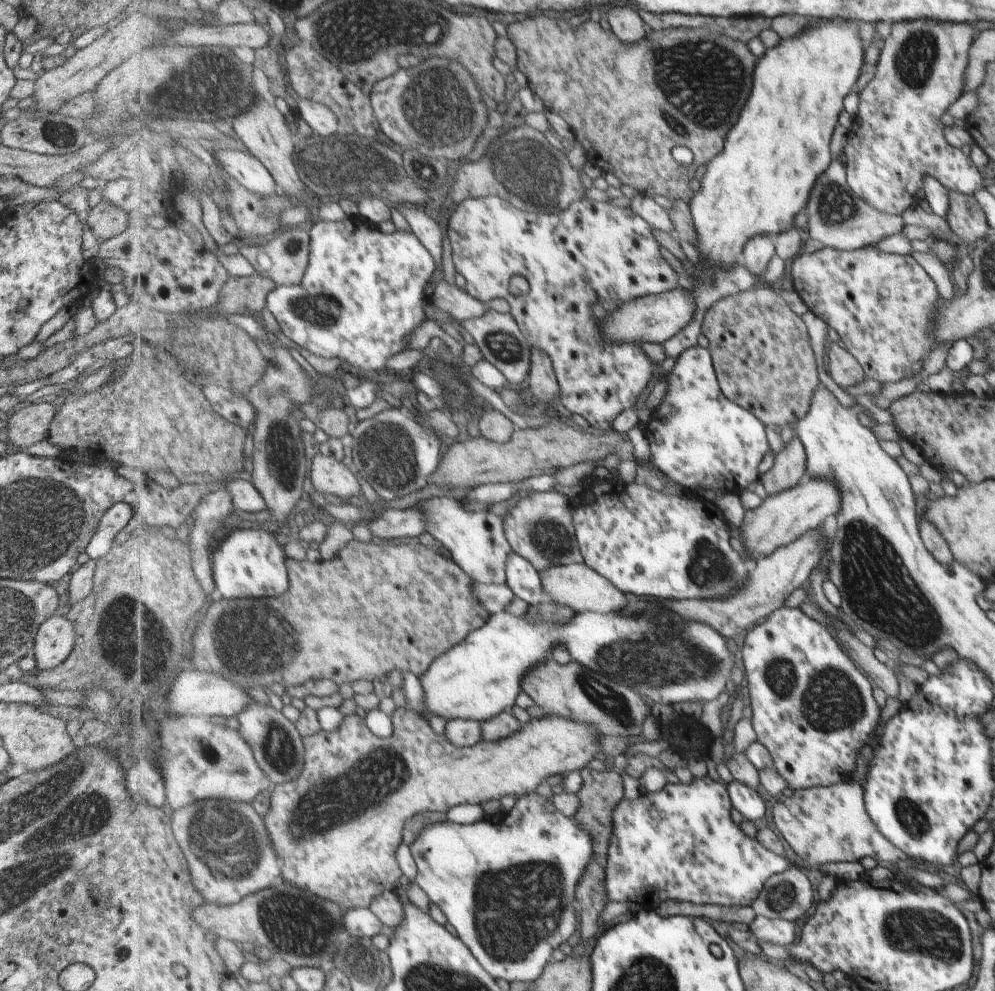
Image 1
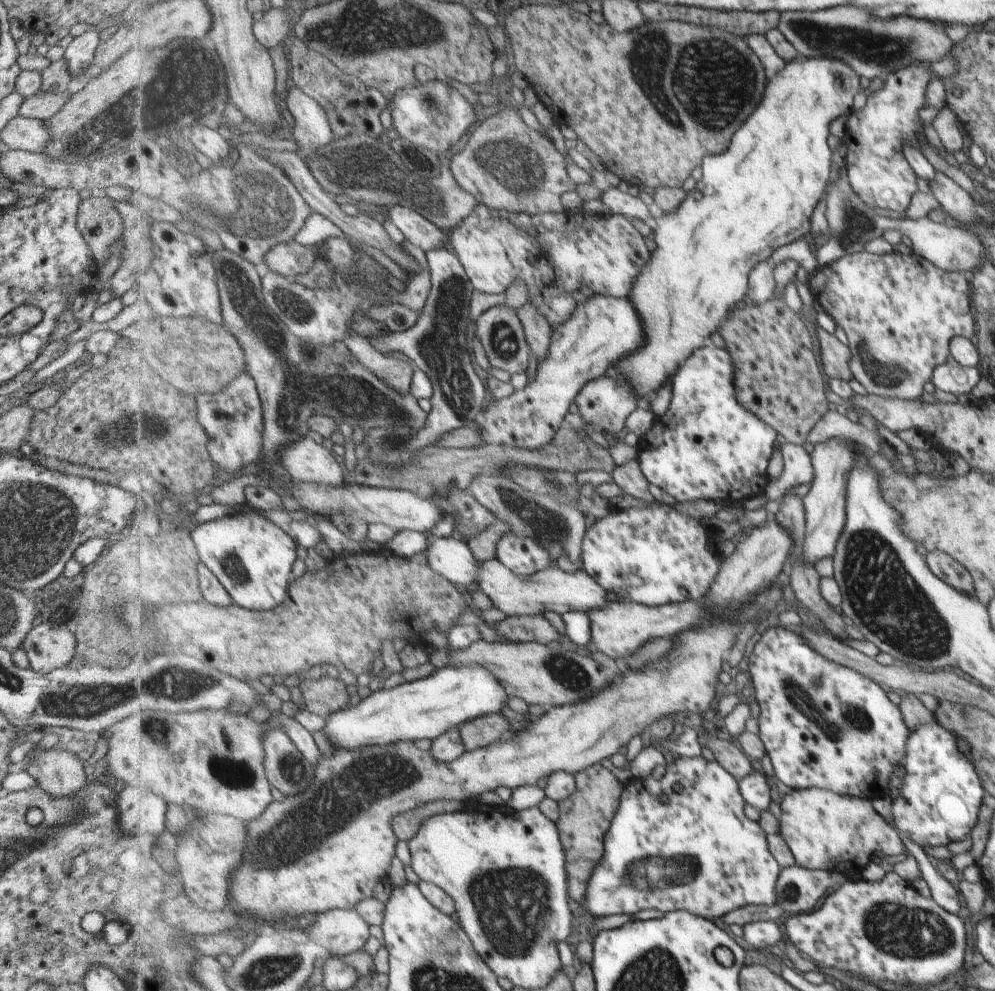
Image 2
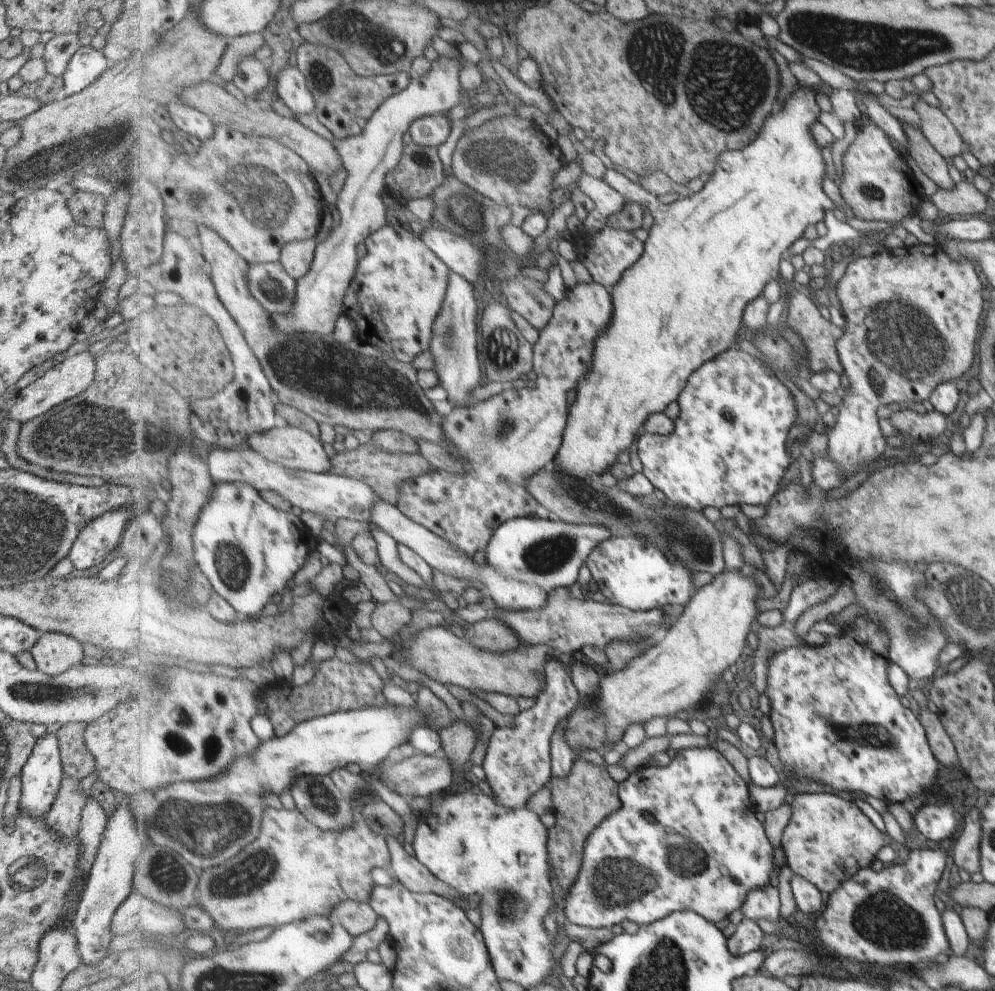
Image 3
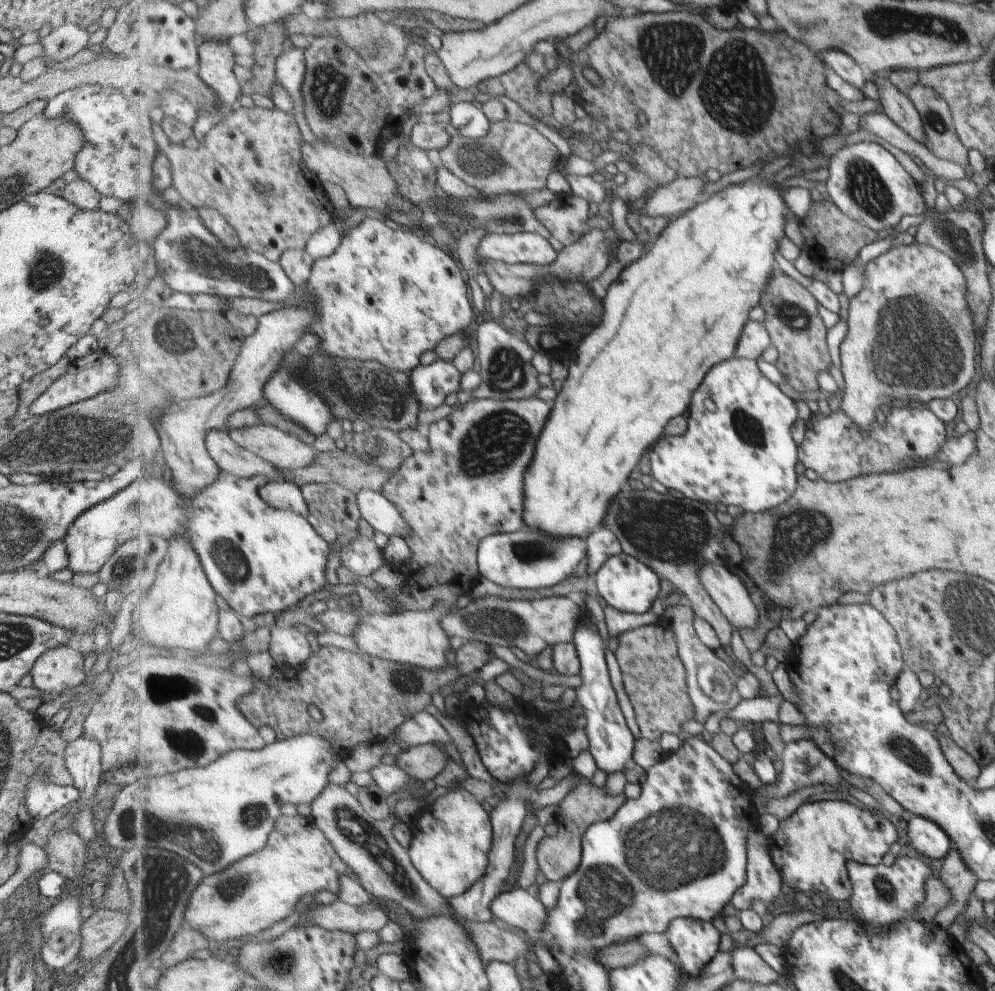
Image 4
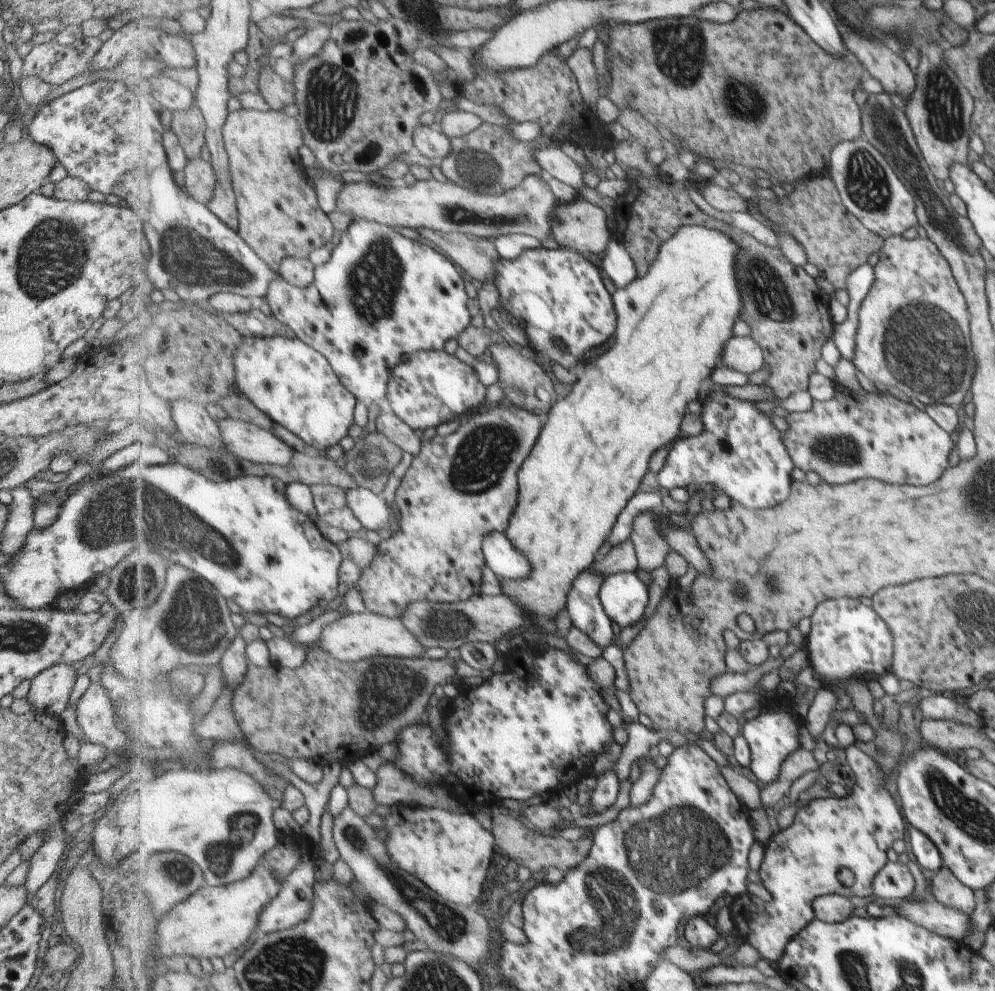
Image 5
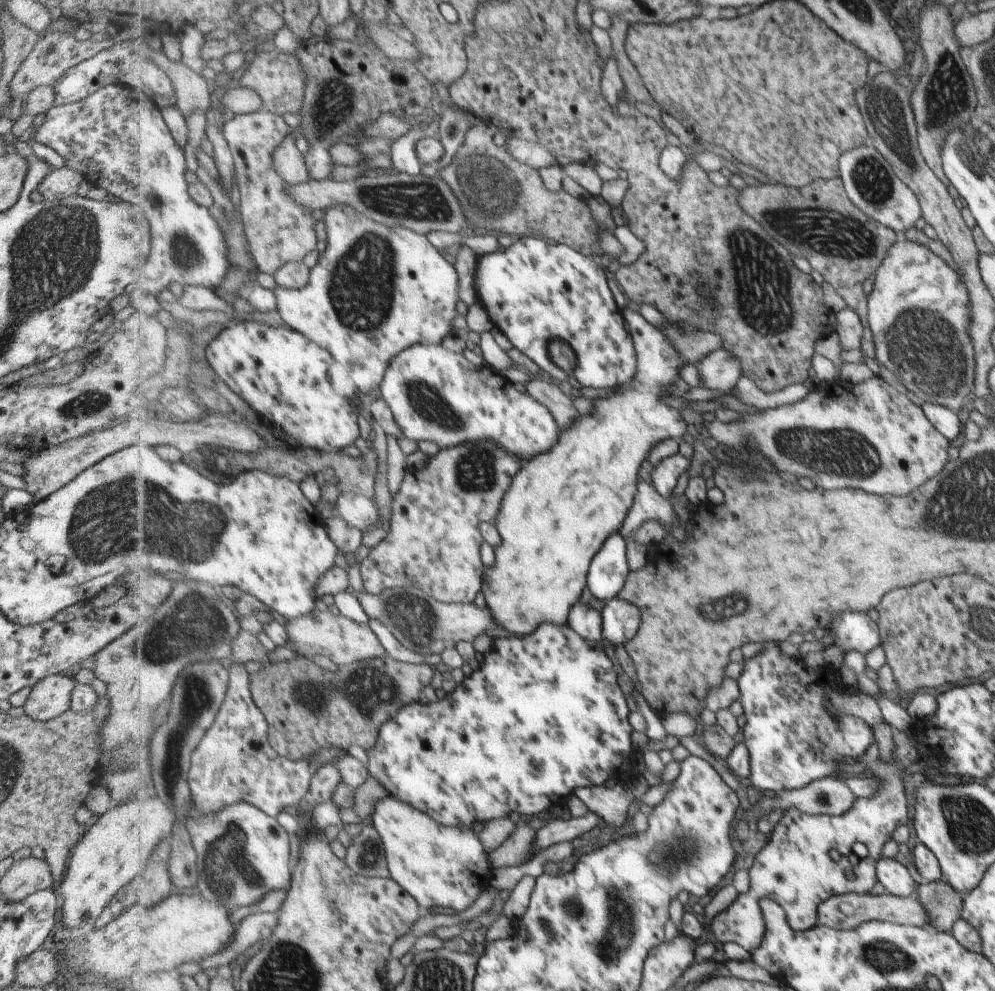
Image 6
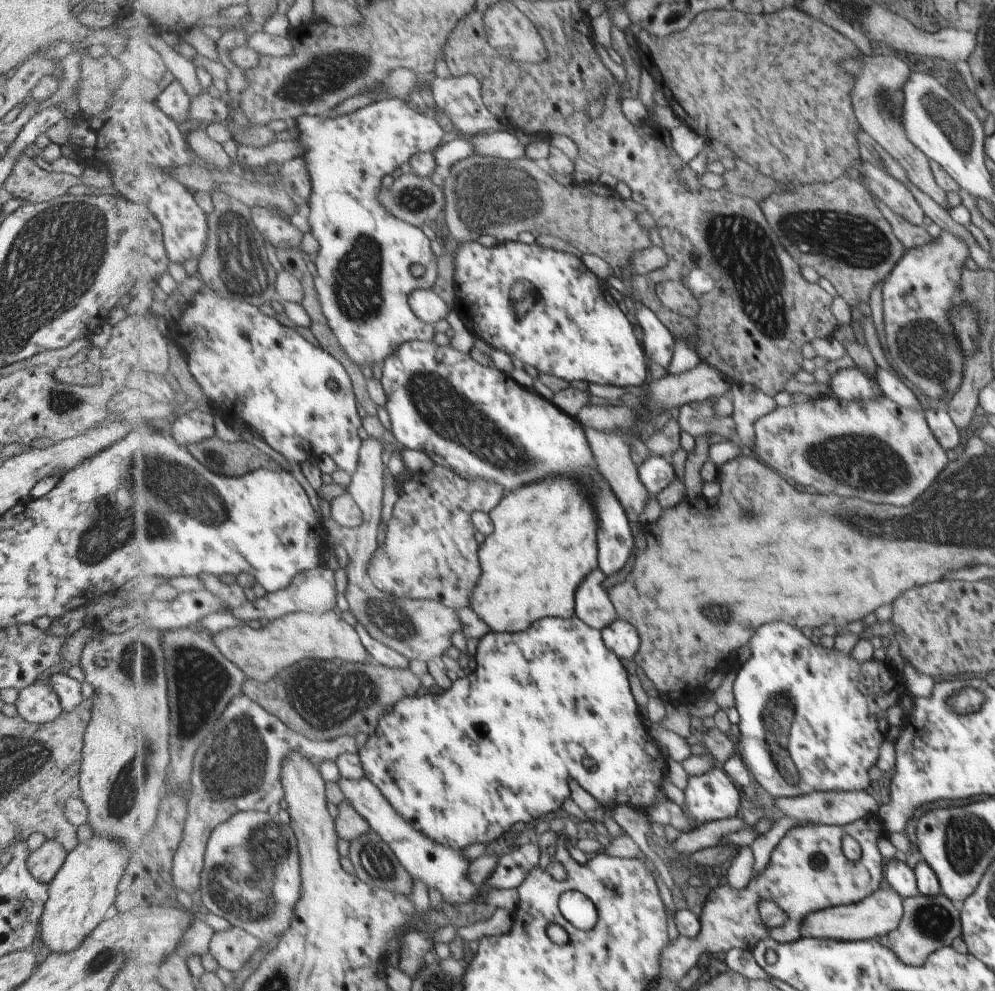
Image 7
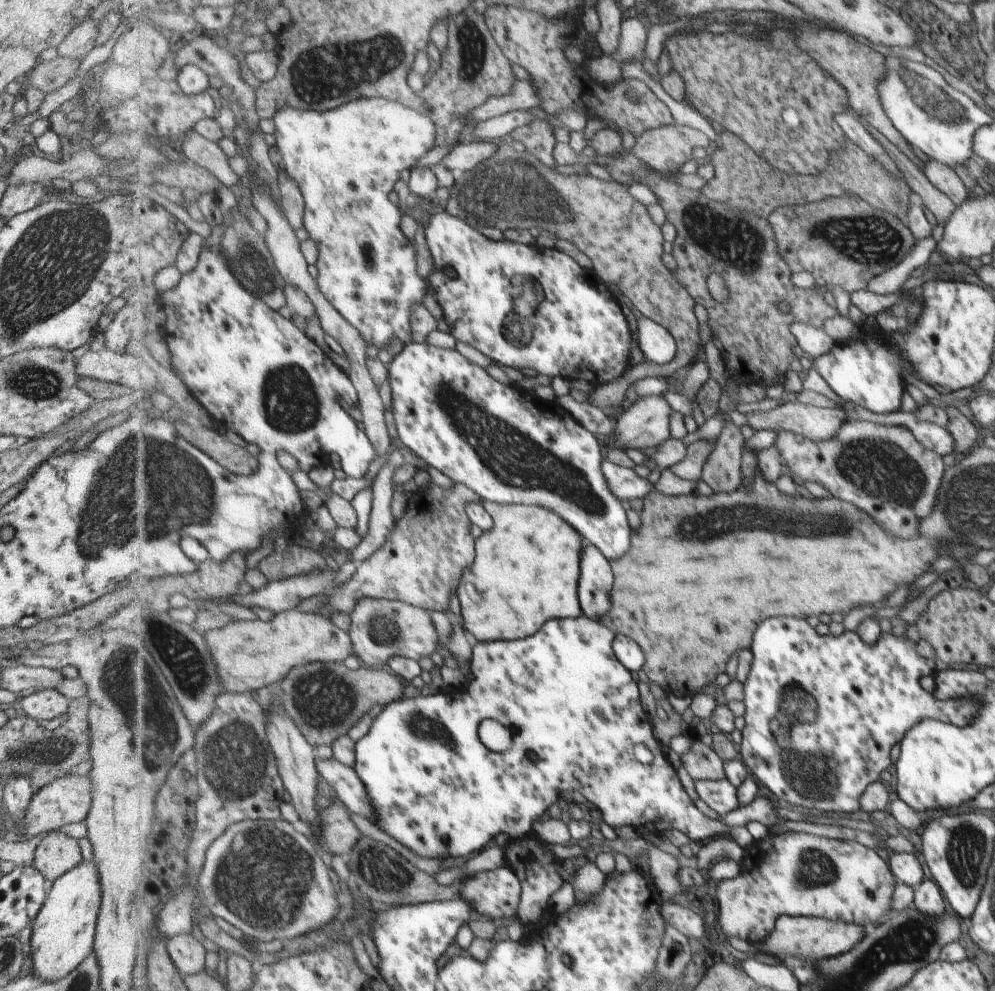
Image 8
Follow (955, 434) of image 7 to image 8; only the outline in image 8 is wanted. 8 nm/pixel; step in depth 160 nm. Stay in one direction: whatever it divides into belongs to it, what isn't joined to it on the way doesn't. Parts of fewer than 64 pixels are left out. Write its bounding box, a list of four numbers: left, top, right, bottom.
[842,402,954,457]

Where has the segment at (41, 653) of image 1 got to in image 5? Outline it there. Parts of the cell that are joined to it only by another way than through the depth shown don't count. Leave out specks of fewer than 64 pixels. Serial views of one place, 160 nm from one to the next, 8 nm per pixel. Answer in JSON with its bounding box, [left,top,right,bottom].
[27,665,77,719]

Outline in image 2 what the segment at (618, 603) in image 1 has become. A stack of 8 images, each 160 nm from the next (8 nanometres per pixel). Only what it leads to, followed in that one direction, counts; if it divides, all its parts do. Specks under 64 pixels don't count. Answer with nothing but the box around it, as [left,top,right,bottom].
[427,537,607,617]

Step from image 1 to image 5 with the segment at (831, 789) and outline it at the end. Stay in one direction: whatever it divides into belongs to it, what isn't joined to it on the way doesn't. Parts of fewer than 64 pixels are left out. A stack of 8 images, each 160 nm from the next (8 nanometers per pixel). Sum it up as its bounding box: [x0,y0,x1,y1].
[734,745,904,961]

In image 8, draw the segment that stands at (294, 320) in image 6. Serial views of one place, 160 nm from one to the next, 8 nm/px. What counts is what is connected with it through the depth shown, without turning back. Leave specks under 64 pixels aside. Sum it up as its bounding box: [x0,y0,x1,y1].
[276,97,439,349]

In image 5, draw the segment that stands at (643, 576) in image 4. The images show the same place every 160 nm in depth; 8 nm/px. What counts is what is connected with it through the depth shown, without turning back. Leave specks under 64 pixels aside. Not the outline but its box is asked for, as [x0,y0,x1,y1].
[602,573,650,629]

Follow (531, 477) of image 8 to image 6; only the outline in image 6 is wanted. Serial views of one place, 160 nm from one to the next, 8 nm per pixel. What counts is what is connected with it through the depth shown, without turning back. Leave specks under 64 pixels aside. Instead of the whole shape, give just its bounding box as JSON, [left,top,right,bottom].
[380,344,629,599]

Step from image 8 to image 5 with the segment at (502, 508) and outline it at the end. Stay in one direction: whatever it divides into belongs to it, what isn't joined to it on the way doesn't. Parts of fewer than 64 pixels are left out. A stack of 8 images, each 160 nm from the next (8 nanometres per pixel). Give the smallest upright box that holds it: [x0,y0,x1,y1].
[498,225,746,634]

